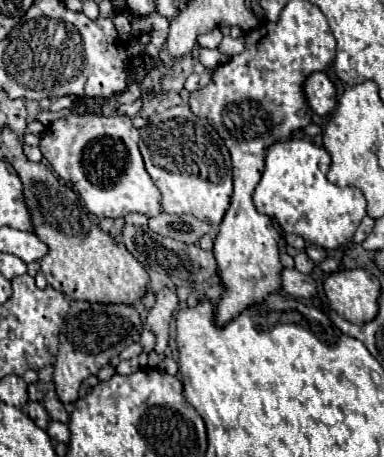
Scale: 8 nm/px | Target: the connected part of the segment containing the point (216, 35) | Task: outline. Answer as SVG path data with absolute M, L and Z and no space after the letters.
M213 29L205 35L199 35L199 39L197 39L197 43L207 49L217 49L221 45L221 41L223 41L223 33L219 29Z

